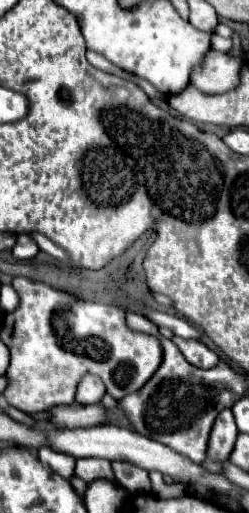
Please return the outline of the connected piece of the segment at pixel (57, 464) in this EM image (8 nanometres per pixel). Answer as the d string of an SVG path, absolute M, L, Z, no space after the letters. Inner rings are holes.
M41 448L38 450L38 456L41 456L43 462L47 462L57 474L61 474L65 480L69 480L73 476L73 470L75 470L75 458L73 456L67 456L67 454L61 454L61 452L55 452L51 448Z

